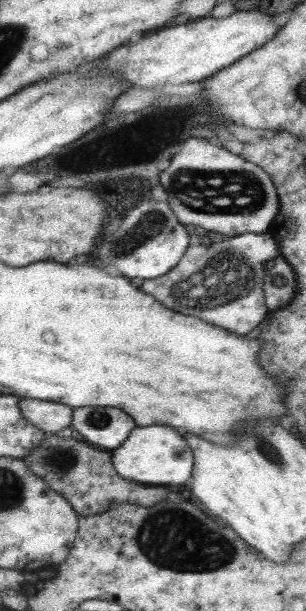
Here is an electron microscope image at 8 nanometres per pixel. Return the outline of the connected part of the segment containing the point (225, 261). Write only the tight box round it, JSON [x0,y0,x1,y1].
[142,233,280,336]

